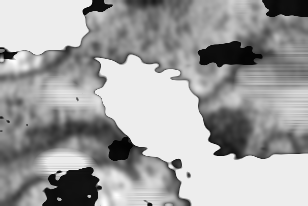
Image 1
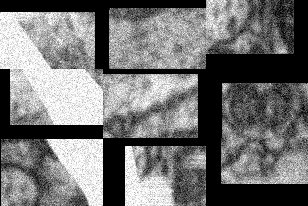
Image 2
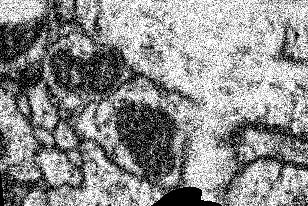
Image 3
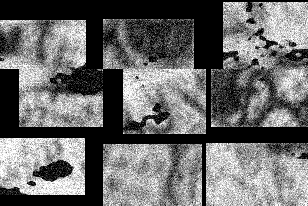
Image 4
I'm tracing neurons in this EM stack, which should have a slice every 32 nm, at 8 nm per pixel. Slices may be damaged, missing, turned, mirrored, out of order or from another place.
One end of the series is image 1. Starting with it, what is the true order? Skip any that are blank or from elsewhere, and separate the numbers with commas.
1, 4, 3, 2

